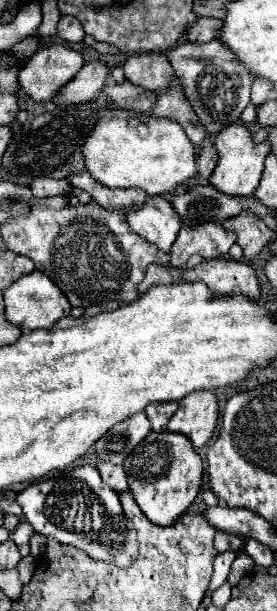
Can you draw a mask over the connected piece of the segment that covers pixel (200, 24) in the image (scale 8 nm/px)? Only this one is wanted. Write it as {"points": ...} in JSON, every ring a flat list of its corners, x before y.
{"points":[[198,18,190,28,188,28,188,40,196,44,210,42,218,38,222,32,222,20,216,18]]}

